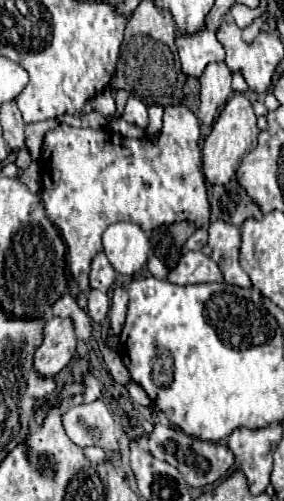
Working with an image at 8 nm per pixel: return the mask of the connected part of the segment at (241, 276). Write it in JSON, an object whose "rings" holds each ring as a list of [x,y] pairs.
{"rings":[[[214,221],[210,225],[208,245],[212,247],[212,259],[218,263],[224,275],[224,283],[238,287],[252,287],[250,277],[238,263],[240,255],[240,229],[226,221]]]}

